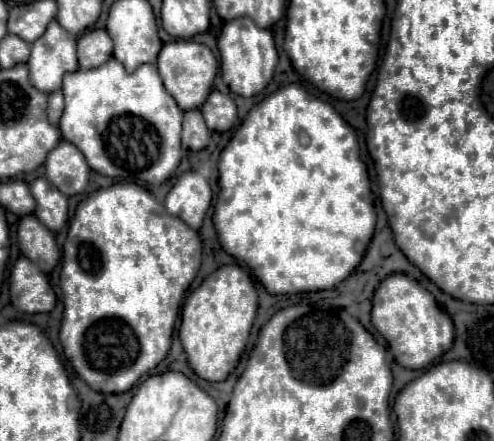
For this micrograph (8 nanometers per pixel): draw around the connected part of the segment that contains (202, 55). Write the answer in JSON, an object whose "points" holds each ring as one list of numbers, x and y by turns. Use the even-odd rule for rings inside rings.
{"points":[[195,41,165,43,163,49,159,51,157,67,159,67,159,75,163,79,167,93,177,101,179,109,183,109,183,111,197,109,203,105,203,101,207,99,207,95,211,91,215,73,217,73,217,61,215,61,211,49,207,45,201,45]]}

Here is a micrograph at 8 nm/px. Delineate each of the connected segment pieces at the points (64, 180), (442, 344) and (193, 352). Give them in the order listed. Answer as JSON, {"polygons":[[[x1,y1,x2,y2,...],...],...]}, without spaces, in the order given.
{"polygons":[[[61,141,53,151,49,151,45,161,47,179,63,195,83,193,89,179,89,165,83,153,69,141]],[[393,273,381,281,373,295,371,321,389,343,395,361,407,369,423,369,431,365,453,345,455,331,451,317,439,309,427,289,403,273]],[[225,265,211,273,183,305,179,339,191,369,207,381,225,381,245,349,257,313,257,291,249,273,239,265]]]}

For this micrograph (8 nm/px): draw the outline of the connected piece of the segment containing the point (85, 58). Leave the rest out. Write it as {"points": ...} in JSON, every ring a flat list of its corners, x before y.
{"points":[[93,29,79,37,77,57,81,69,91,69,103,65,113,55,113,43,105,29]]}

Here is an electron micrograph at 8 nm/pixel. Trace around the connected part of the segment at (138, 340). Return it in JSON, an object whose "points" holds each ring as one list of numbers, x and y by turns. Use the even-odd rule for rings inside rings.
{"points":[[113,183,111,187,105,189,97,189,95,193,91,193,87,199,83,199,75,211,75,217,69,223,67,229,67,241,63,245,63,269,61,269,61,289,63,289,63,323,61,323,61,331,59,331,59,339,63,345,63,353,69,359,69,363,73,365,73,369,77,371,77,375,95,391,99,393,125,393,129,391,139,377,147,375,171,349,171,335,173,335,173,327,177,321,177,315,187,293,187,287,191,285,191,281,195,279,197,271,201,265,201,239,199,233,191,227,187,227,187,223,183,223,179,217,167,213,167,209,153,199,153,195,143,189,137,183]]}

